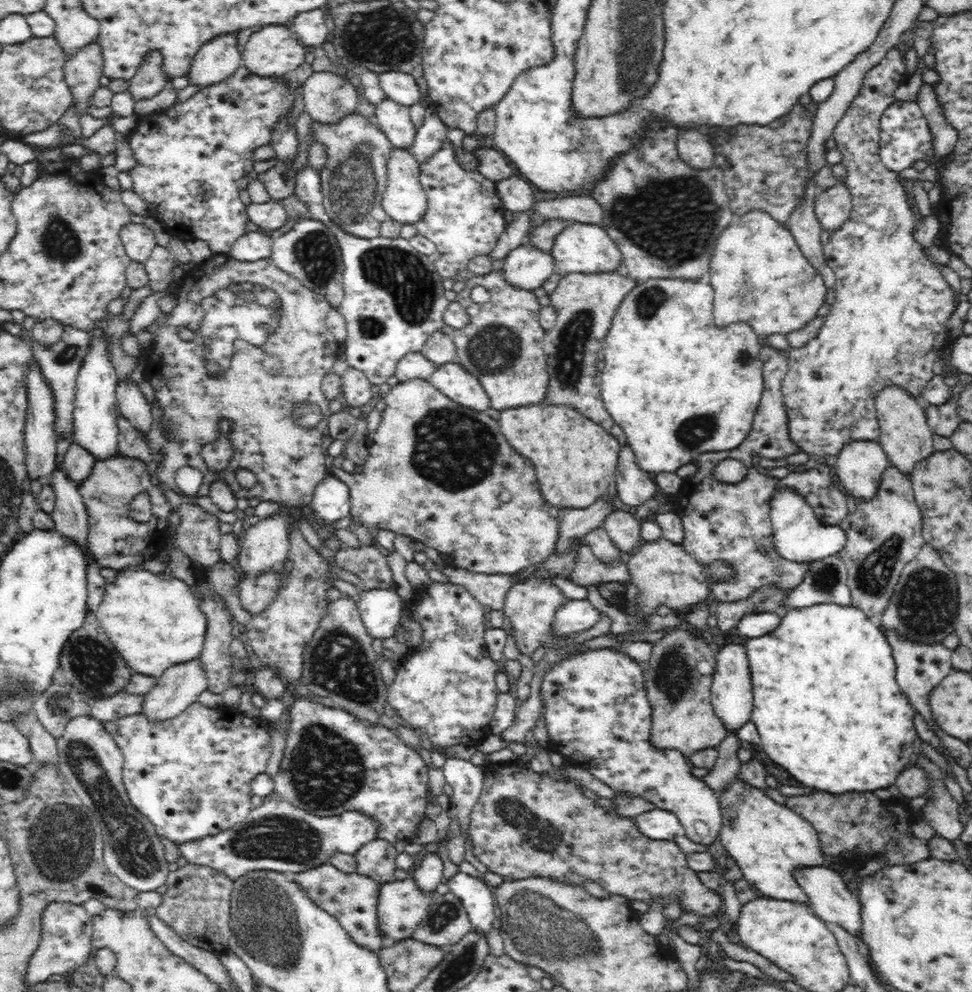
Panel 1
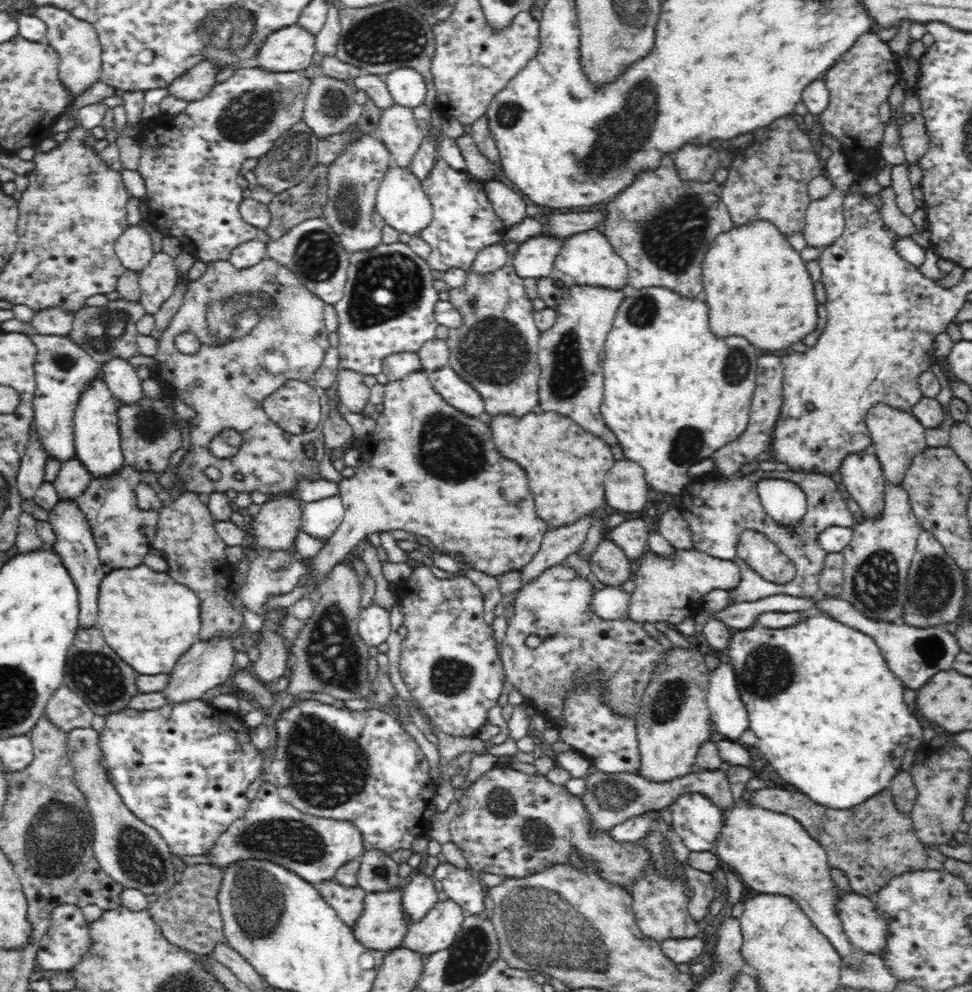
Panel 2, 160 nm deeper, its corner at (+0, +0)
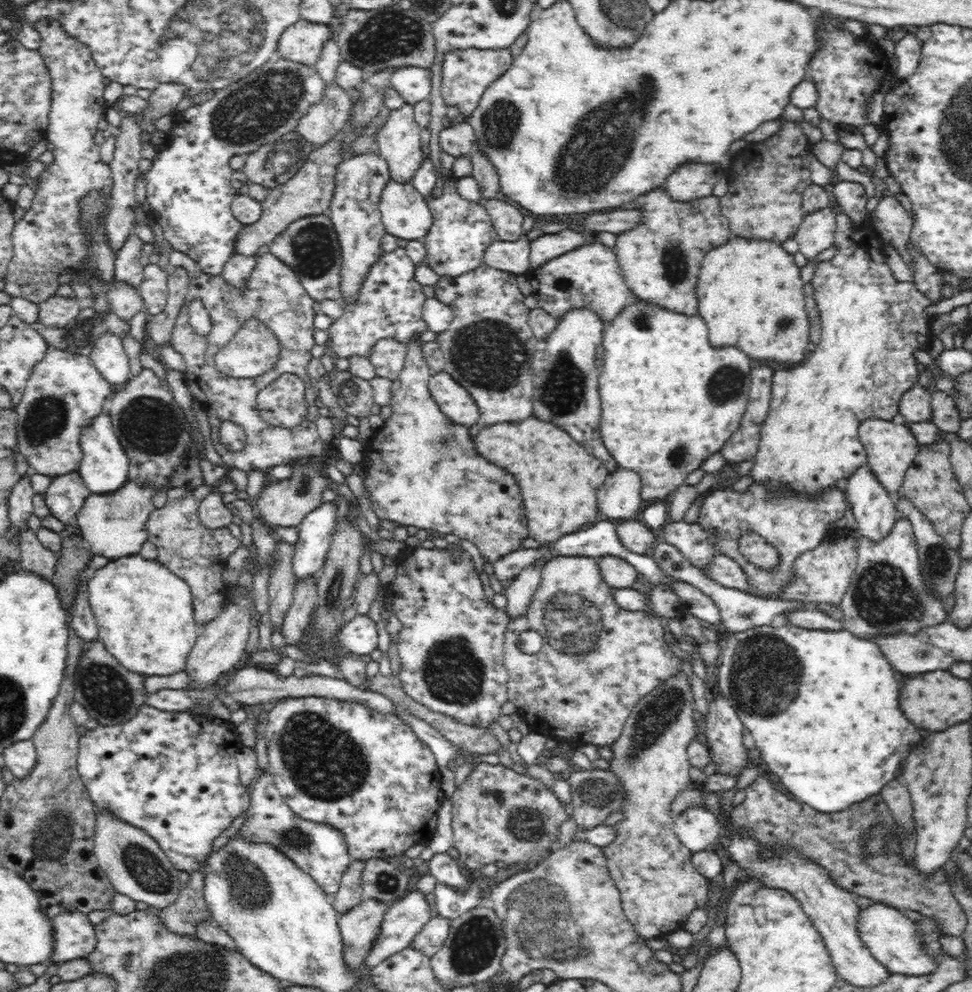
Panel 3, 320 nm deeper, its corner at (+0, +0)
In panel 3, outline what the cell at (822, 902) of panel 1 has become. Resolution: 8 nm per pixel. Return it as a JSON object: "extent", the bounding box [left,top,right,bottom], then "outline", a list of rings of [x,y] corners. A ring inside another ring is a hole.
{"extent":[856,903,939,976],"outline":[[[875,903],[873,906],[860,910],[856,918],[856,931],[870,954],[878,959],[880,963],[893,974],[905,974],[906,976],[922,976],[932,974],[939,966],[929,956],[923,954],[921,942],[915,936],[914,923],[907,916],[904,916],[898,909],[894,909],[884,903]]]}

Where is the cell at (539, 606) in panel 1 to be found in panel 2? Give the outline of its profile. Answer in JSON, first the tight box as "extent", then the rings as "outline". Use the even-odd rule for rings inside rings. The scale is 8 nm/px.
{"extent":[501,563,663,726],"outline":[[[560,563],[547,568],[540,576],[524,584],[511,599],[512,616],[507,622],[507,630],[502,640],[501,659],[504,665],[505,676],[513,684],[513,688],[522,694],[524,700],[531,704],[537,714],[553,726],[564,724],[564,700],[568,692],[582,682],[582,678],[597,670],[603,680],[607,682],[607,697],[605,702],[618,716],[632,718],[636,716],[641,696],[650,684],[651,673],[655,662],[663,654],[663,647],[648,635],[644,624],[634,622],[624,617],[618,620],[604,620],[592,613],[590,600],[594,596],[592,581],[581,578],[578,572],[566,563]],[[529,634],[536,634],[542,638],[542,645],[535,650],[526,647],[525,638]]]}

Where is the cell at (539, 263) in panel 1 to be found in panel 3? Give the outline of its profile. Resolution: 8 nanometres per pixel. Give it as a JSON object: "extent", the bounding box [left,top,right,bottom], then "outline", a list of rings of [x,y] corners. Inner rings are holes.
{"extent":[530,229,586,270],"outline":[[[564,229],[554,234],[543,234],[530,242],[530,268],[537,270],[540,265],[545,265],[549,260],[562,256],[578,248],[586,240],[579,230]]]}

